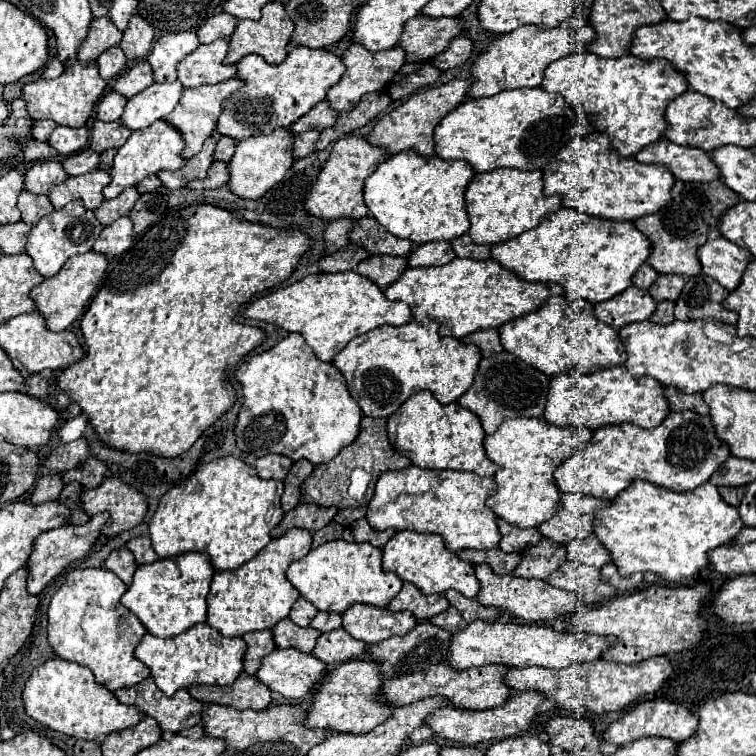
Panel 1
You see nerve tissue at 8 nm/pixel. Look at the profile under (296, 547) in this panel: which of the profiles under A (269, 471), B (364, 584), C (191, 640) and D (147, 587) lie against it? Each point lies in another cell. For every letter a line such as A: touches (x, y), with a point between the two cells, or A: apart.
A: apart
B: touches (286, 573)
C: touches (221, 633)
D: touches (206, 596)

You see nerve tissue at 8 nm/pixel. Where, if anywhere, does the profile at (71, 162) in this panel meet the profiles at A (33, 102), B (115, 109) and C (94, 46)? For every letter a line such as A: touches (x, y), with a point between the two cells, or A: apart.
A: apart
B: apart
C: apart

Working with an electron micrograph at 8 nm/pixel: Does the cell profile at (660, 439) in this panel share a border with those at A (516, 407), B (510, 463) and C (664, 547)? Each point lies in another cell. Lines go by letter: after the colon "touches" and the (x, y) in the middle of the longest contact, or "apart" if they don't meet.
A: apart
B: touches (564, 461)
C: touches (658, 486)

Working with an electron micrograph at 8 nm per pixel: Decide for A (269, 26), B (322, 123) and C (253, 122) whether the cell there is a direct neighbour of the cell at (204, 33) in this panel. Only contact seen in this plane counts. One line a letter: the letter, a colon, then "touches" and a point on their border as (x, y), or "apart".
A: touches (233, 30)
B: apart
C: apart

